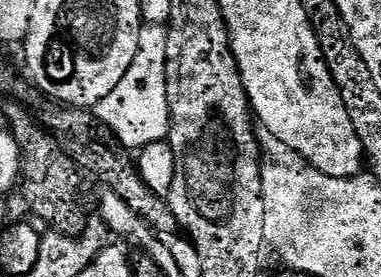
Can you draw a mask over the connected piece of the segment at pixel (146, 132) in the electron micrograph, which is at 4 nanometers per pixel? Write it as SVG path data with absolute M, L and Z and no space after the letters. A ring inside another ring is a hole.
M142 26L134 61L115 91L93 109L105 128L122 146L140 151L155 142L168 138L172 122L166 89L166 39L168 30L163 27Z

